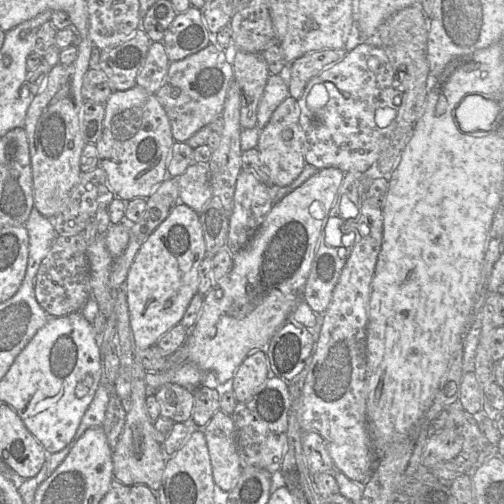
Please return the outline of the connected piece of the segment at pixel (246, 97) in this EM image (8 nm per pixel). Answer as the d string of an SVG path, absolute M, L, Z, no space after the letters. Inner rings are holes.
M238 50L232 63L234 81L239 89L240 126L257 127L257 108L270 72L261 53Z

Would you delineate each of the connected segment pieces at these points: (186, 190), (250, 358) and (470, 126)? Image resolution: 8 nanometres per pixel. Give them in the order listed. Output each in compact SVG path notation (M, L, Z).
M191 163L177 180L179 202L199 214L213 196L208 164Z
M262 350L251 351L232 378L232 392L237 402L249 401L262 389L268 378L268 360L265 352Z
M479 94L465 96L455 109L455 120L463 133L489 131L500 111L497 101Z

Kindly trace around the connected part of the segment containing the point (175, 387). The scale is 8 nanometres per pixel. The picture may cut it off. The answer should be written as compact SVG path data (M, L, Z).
M167 383L154 392L160 407L160 417L175 423L191 419L194 407L194 389L186 389L178 384Z

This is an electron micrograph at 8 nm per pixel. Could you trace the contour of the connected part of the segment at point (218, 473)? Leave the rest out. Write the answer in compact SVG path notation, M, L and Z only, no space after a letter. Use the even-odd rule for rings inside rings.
M220 409L203 429L217 488L229 493L238 482L241 466L236 444L236 429L230 415Z

